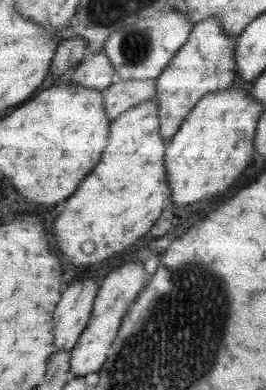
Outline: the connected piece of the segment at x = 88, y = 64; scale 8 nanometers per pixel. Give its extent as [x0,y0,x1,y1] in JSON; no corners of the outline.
[70,49,119,91]

